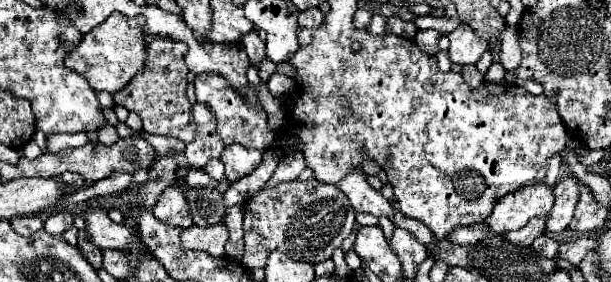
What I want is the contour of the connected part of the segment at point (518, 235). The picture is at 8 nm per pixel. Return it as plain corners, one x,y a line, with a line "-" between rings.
547,215
535,217
525,227
505,233
505,239
519,245
519,247
529,247
541,233
545,233
545,223
547,223

